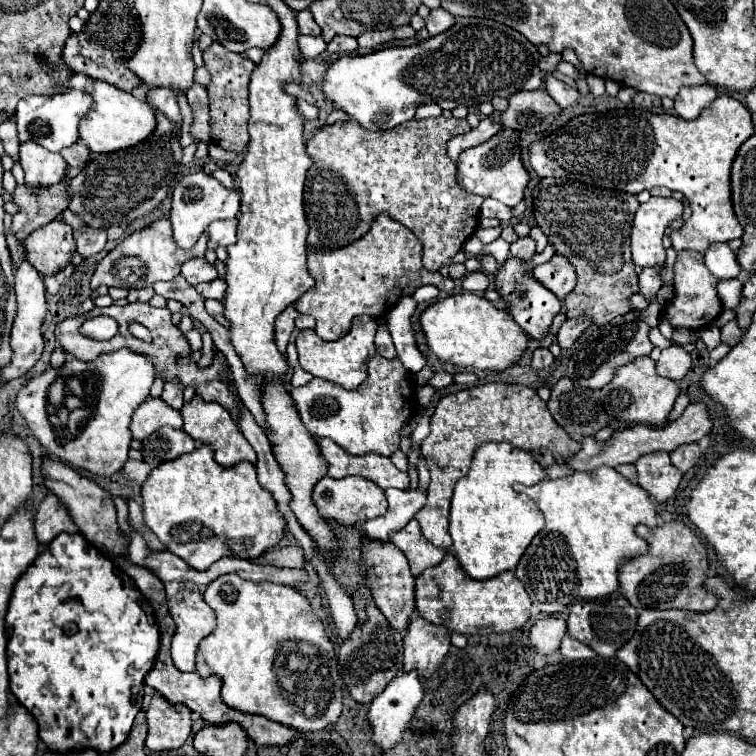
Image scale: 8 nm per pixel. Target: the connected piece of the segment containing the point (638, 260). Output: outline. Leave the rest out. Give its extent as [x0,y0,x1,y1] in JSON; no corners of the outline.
[630,196,684,268]

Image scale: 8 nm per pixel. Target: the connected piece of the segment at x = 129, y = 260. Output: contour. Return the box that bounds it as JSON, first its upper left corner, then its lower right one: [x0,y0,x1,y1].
[92,220,208,288]

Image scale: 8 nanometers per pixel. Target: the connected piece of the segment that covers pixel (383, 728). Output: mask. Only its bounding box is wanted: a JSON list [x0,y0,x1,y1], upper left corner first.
[366,672,424,752]

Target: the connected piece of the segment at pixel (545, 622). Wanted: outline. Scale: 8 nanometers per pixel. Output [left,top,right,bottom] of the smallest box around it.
[530,618,566,654]

